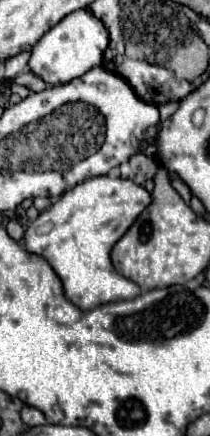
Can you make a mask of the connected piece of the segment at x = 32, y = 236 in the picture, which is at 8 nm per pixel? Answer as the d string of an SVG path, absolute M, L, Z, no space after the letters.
M110 175L92 177L68 189L48 211L40 213L38 219L26 227L24 245L28 251L46 257L62 279L66 297L80 309L134 299L140 295L140 287L116 273L110 261L110 249L150 203L152 195L144 185L134 185L134 181L114 179Z

